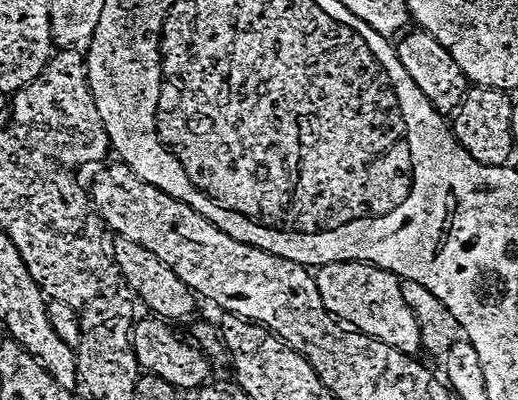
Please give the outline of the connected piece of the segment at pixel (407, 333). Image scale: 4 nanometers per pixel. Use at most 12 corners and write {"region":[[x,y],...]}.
{"region":[[366,261],[313,273],[332,317],[397,351],[420,352],[400,278]]}

